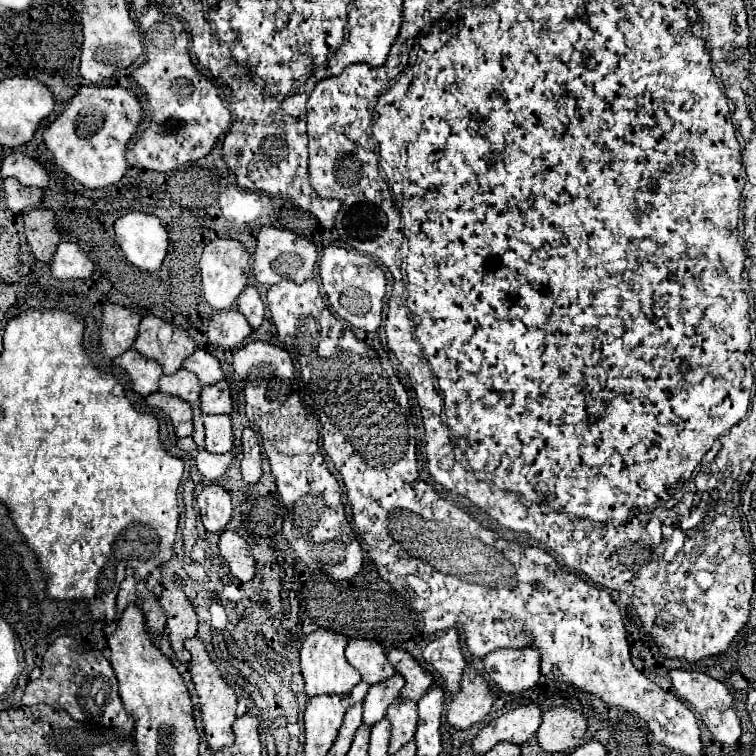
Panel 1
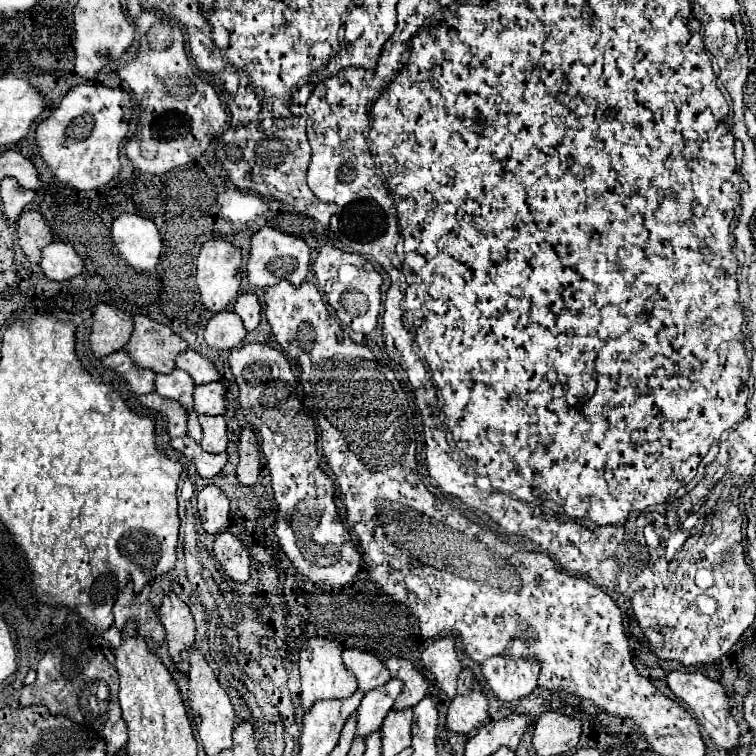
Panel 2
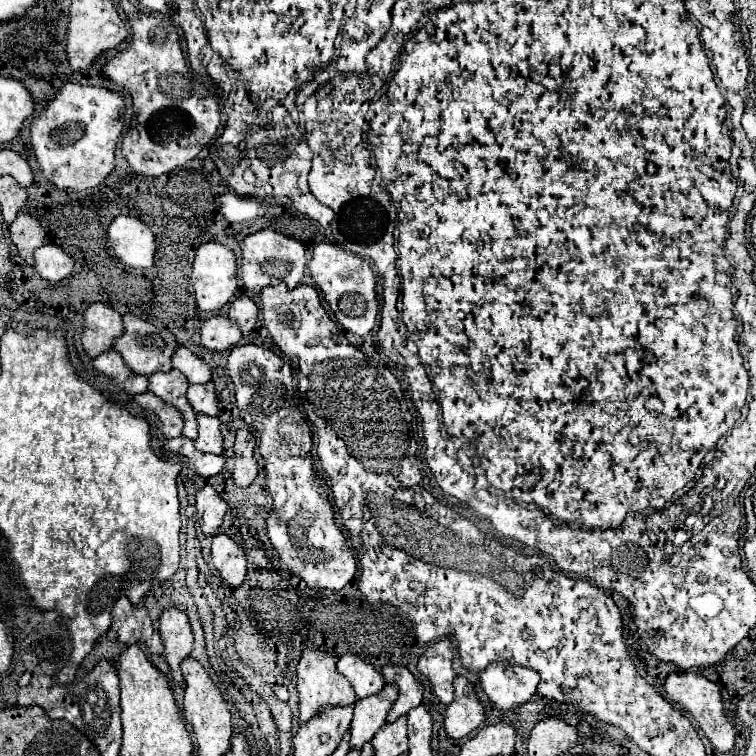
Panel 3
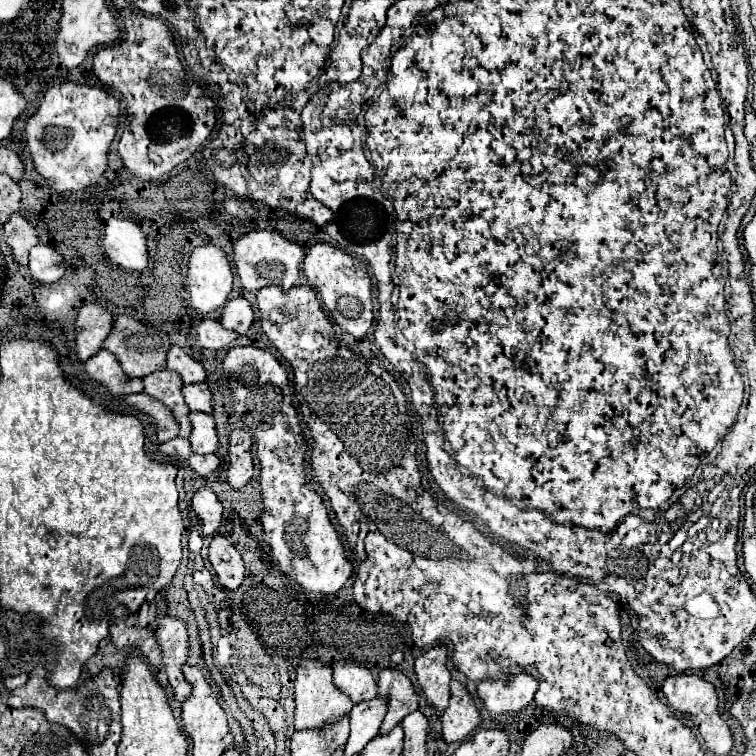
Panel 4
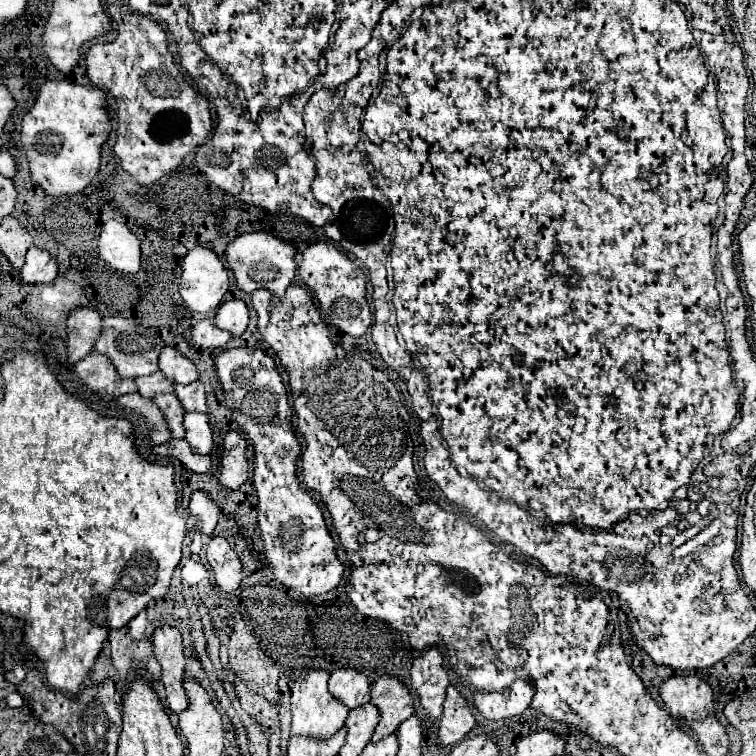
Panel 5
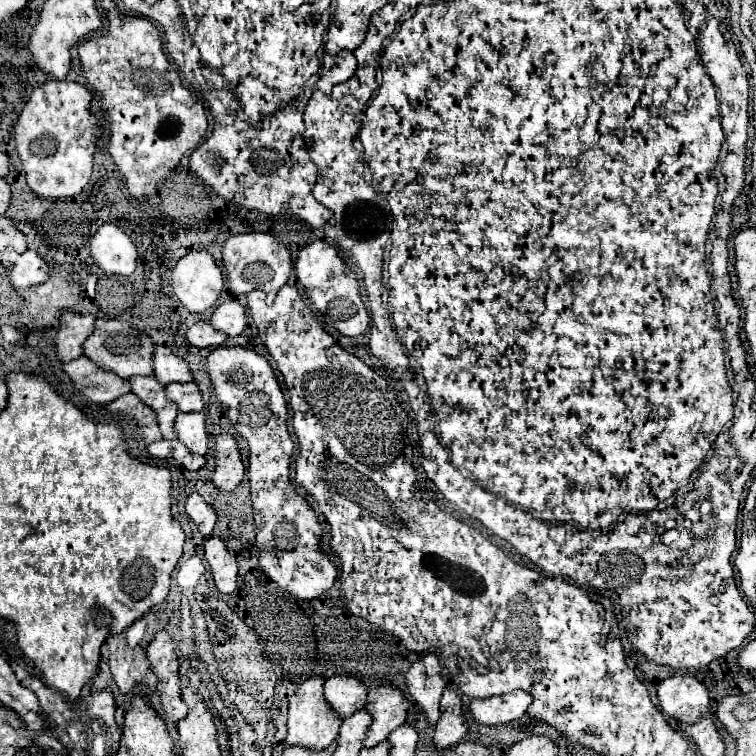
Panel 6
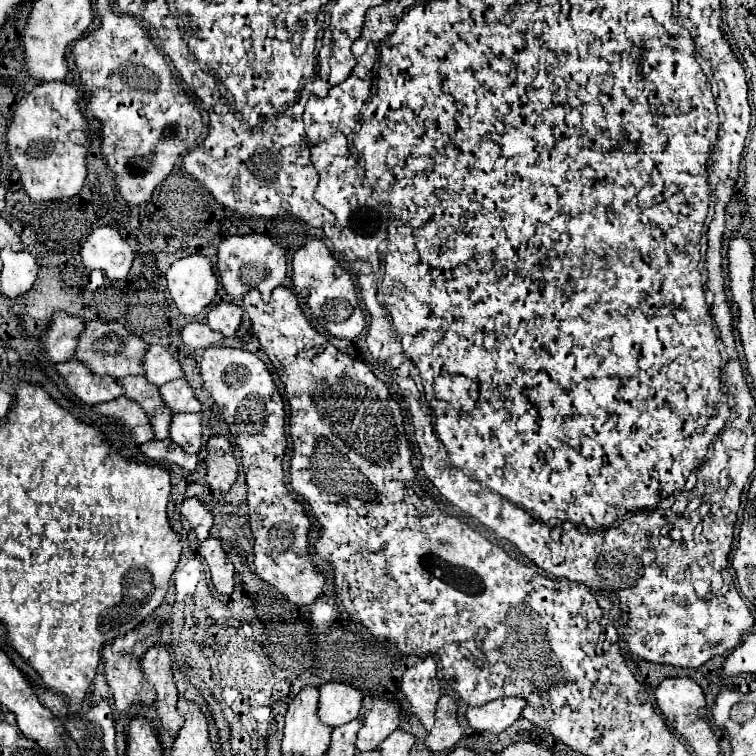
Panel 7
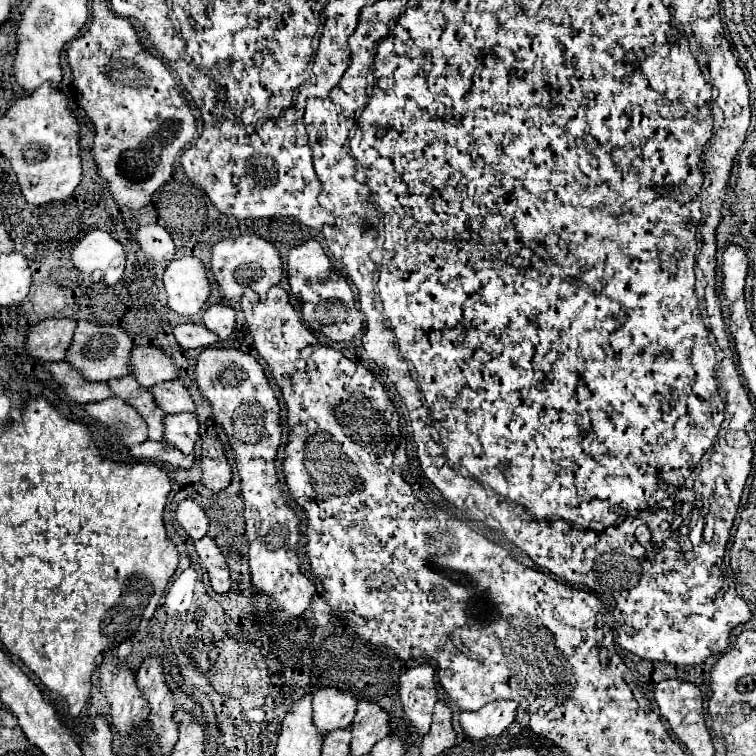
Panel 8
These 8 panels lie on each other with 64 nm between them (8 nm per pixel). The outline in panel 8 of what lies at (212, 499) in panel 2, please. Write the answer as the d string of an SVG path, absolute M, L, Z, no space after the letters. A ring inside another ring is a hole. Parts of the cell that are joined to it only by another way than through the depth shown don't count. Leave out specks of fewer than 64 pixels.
M186 499L178 506L176 518L180 526L186 530L186 534L194 540L200 540L208 532L208 516L203 508L194 499Z

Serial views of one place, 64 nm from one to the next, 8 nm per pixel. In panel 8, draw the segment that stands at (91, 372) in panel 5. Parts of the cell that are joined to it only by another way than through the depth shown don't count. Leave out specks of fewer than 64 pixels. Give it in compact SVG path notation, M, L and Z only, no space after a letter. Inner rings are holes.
M66 361L46 362L44 368L52 372L54 380L62 386L62 390L70 398L74 398L74 402L88 404L88 402L100 402L112 396L112 390L105 382L84 380L84 376Z

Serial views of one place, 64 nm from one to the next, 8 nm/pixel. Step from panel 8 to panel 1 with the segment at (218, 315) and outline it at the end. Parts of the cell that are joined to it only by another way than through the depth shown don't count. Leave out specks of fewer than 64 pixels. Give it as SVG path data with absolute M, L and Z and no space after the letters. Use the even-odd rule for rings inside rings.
M248 286L238 298L238 310L248 318L252 328L258 328L264 320L264 302L260 298L258 288Z

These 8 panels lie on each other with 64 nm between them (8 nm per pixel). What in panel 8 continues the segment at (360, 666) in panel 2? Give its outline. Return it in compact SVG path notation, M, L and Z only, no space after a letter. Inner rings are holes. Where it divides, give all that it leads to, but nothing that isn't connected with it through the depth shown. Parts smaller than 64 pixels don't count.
M320 688L314 694L314 724L322 734L336 728L346 728L352 724L358 700L350 692L340 692L338 688Z

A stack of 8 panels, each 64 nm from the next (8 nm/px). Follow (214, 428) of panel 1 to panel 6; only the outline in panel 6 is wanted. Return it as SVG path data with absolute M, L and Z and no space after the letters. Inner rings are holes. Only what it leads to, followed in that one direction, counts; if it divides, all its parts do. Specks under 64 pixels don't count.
M178 414L176 418L176 434L178 440L184 442L194 454L208 454L208 434L204 426L204 414Z

